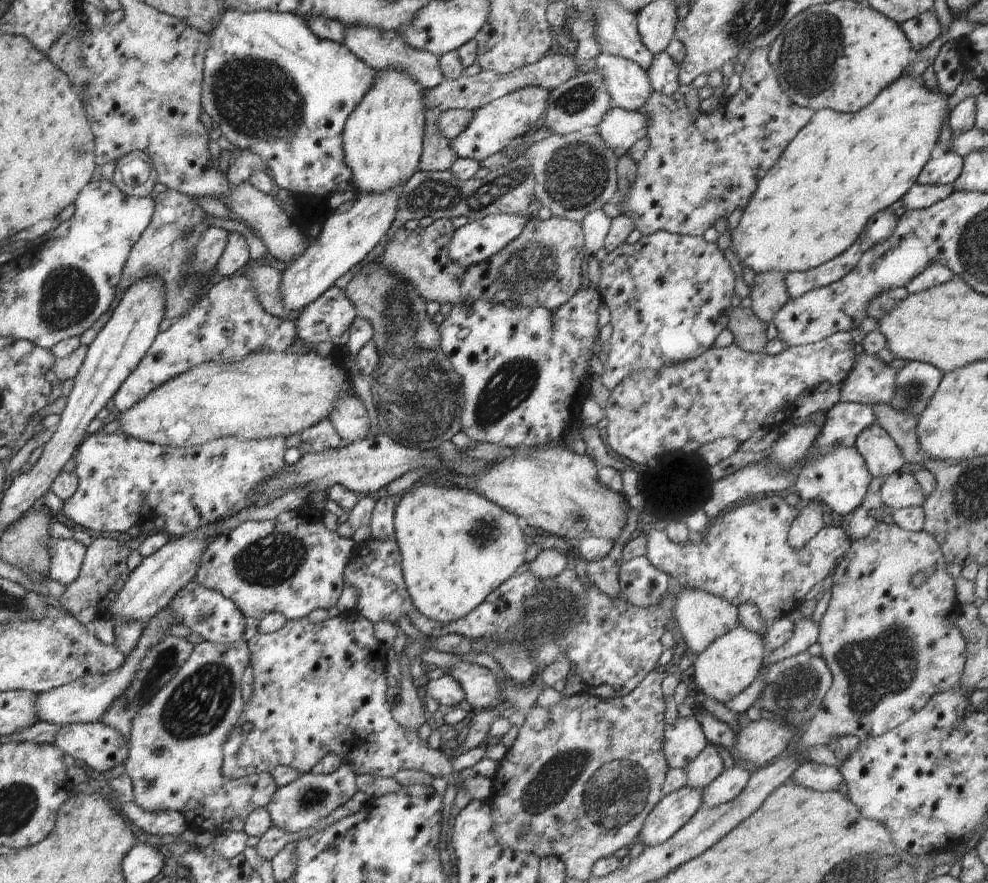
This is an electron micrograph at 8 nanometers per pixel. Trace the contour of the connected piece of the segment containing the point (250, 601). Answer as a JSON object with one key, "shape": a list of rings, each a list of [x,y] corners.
{"shape":[[[310,505],[269,519],[252,516],[235,530],[220,534],[209,544],[202,553],[194,580],[230,599],[245,617],[253,616],[258,620],[270,613],[283,614],[287,620],[300,620],[316,608],[330,610],[336,606],[345,588],[344,567],[355,542],[352,538],[341,537],[336,531],[329,531],[321,521],[322,518],[322,512]]]}

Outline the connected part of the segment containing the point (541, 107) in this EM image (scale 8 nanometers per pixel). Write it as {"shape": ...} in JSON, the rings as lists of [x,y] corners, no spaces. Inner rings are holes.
{"shape":[[[529,86],[505,94],[476,109],[466,130],[450,141],[457,158],[475,158],[477,161],[483,161],[504,150],[512,139],[528,135],[539,125],[538,118],[546,110],[548,99],[548,89]]]}

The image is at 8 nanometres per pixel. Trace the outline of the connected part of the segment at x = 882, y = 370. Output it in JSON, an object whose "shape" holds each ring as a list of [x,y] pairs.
{"shape":[[[861,354],[848,373],[841,390],[843,403],[890,404],[895,391],[896,372],[877,356]]]}

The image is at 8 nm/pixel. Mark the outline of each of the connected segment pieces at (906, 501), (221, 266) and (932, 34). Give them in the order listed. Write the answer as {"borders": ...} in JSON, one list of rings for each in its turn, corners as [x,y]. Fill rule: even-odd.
{"borders":[[[[896,471],[888,476],[880,489],[881,501],[888,508],[903,509],[921,506],[926,494],[913,474]]],[[[230,232],[215,270],[222,276],[229,277],[243,271],[250,264],[249,246],[246,239],[238,232]]],[[[933,10],[903,22],[900,28],[910,41],[914,53],[926,48],[935,38],[941,36],[941,25]]]]}

